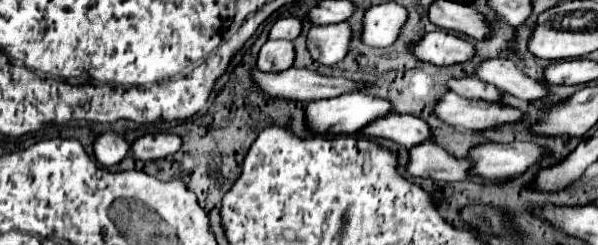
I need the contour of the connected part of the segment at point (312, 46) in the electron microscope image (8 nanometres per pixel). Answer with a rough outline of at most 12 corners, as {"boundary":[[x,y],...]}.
{"boundary":[[312,26],[308,54],[322,66],[340,62],[350,44],[350,26]]}

